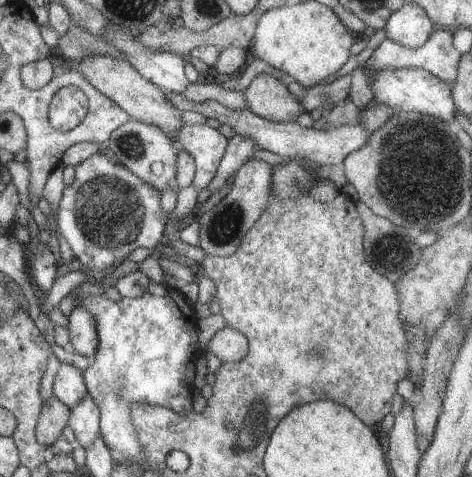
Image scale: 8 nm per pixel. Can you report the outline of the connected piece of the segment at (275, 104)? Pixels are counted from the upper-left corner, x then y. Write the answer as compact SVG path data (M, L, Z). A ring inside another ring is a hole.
M266 73L256 75L243 93L248 108L269 121L296 123L298 116L306 111L288 86Z

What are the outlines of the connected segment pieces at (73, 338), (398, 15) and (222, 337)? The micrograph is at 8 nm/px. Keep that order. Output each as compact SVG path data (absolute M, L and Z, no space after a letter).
M77 306L69 317L67 328L71 351L86 356L92 364L99 343L95 316Z
M408 2L390 15L383 30L387 39L417 49L431 37L434 24L423 7Z
M230 327L219 330L205 346L206 352L212 352L222 363L240 362L249 351L248 339L241 332Z

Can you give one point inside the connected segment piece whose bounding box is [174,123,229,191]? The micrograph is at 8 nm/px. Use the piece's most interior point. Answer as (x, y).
(208, 146)

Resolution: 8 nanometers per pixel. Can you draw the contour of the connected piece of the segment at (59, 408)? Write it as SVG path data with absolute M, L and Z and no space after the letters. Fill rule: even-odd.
M49 398L39 416L36 438L44 446L51 447L62 435L62 430L70 425L71 411L59 398Z

